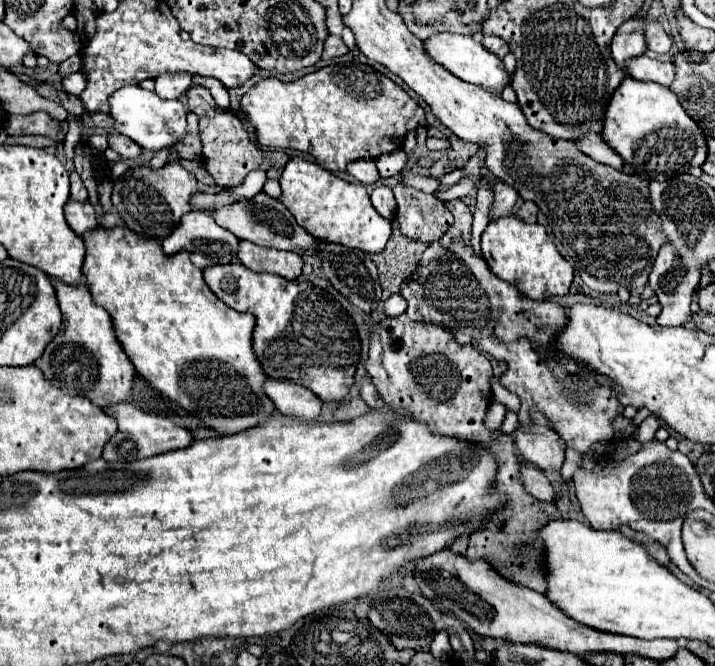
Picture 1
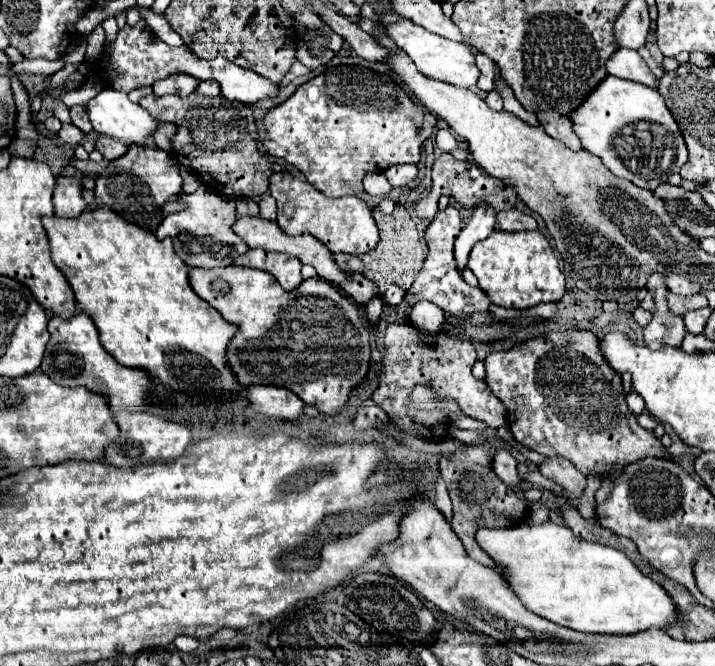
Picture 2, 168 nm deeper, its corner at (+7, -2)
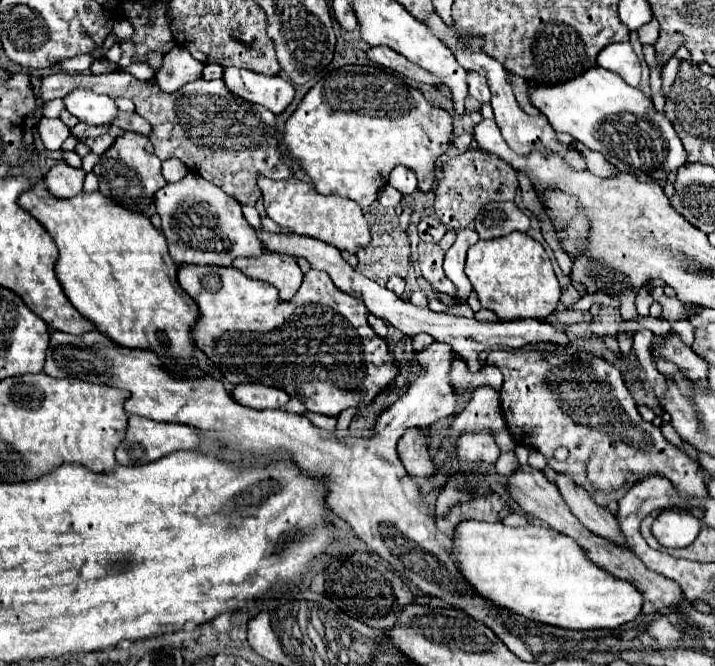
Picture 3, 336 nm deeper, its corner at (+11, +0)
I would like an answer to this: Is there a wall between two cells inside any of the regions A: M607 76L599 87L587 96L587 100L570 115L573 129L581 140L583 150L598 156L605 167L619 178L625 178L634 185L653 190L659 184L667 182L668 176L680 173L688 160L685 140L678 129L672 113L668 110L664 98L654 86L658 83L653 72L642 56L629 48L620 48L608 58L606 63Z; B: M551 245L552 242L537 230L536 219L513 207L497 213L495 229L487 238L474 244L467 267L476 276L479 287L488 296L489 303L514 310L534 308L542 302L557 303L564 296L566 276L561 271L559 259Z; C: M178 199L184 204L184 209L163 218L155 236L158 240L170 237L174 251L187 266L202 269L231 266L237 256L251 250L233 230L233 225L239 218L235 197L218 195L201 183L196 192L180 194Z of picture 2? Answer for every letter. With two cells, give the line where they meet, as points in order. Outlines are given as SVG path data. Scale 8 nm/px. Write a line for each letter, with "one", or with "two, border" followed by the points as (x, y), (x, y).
A: two, border (608, 74), (610, 73), (621, 79), (638, 81), (653, 87)
B: two, border (494, 229), (509, 232), (536, 230)
C: one

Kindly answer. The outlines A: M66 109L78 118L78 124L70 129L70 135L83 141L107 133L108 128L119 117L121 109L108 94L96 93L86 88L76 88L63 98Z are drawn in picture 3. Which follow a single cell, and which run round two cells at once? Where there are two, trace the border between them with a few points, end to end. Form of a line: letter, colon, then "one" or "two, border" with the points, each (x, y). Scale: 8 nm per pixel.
A: two, border (79, 122), (85, 121), (94, 125), (106, 125), (108, 127)

